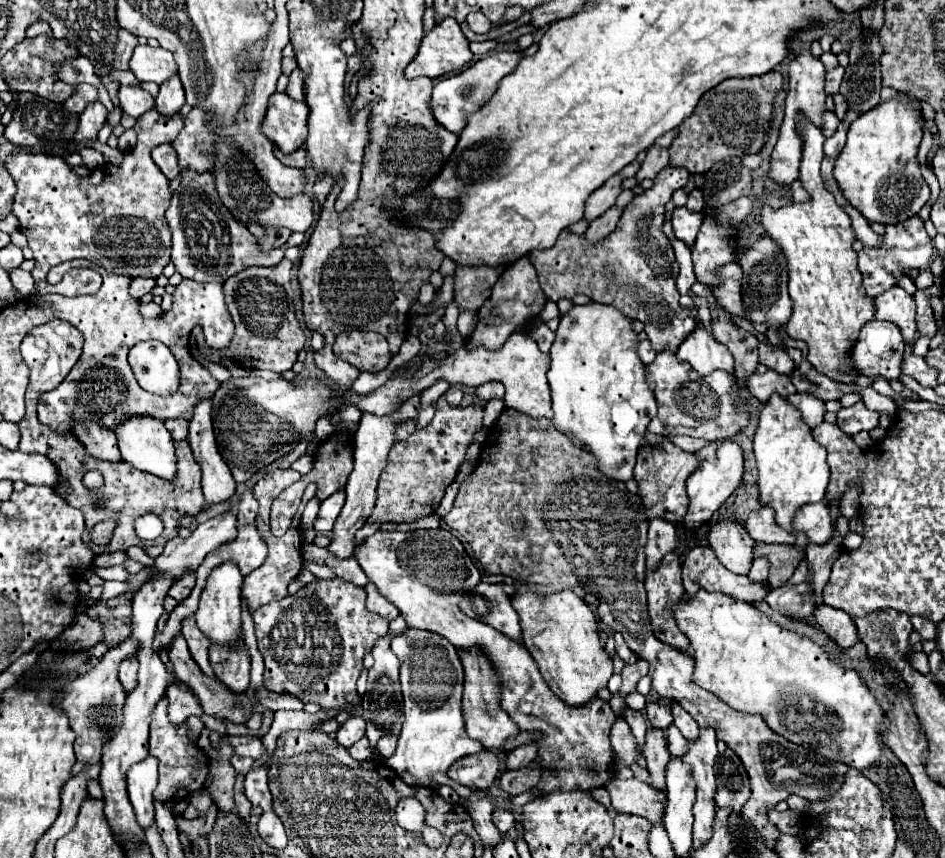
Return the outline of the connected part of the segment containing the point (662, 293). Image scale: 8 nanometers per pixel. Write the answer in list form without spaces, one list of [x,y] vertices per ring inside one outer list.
[[[684,167],[662,169],[654,179],[652,189],[634,195],[616,229],[598,245],[584,245],[578,235],[562,231],[550,249],[532,251],[530,261],[538,271],[544,295],[550,301],[588,295],[592,301],[614,305],[626,317],[644,323],[644,333],[656,353],[664,349],[676,353],[682,341],[696,329],[696,321],[690,317],[690,311],[682,309],[678,303],[680,293],[674,283],[678,263],[662,225],[666,221],[664,205],[676,189],[686,187],[688,177],[690,173]]]

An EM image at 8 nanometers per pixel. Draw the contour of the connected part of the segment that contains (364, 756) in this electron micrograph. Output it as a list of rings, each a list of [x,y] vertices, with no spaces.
[[[366,737],[360,739],[358,743],[354,743],[348,751],[350,751],[350,755],[352,755],[356,761],[368,761],[368,759],[372,759],[372,751],[370,751],[370,747],[368,747],[368,739],[366,739]]]

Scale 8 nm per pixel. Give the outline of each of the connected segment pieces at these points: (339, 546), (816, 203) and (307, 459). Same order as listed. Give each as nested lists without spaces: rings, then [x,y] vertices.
[[[362,413],[358,429],[354,433],[354,469],[346,483],[346,503],[342,507],[342,513],[334,525],[334,535],[330,543],[330,551],[338,557],[350,557],[354,551],[354,533],[364,525],[364,521],[370,517],[374,505],[376,505],[376,485],[380,479],[382,469],[388,463],[390,447],[396,443],[396,429],[402,425],[402,421],[394,421],[394,413],[388,415],[368,415]]]
[[[796,113],[796,131],[802,139],[802,161],[800,161],[800,183],[810,195],[808,201],[804,203],[788,203],[782,205],[780,209],[770,207],[768,203],[762,207],[760,213],[760,225],[762,229],[770,235],[770,239],[782,249],[786,263],[788,263],[788,293],[794,303],[792,307],[792,317],[786,323],[786,333],[792,339],[800,339],[808,345],[808,361],[812,367],[824,375],[828,375],[834,381],[844,381],[852,383],[854,377],[858,375],[852,369],[852,363],[848,361],[848,351],[852,343],[858,337],[858,331],[862,325],[870,319],[874,319],[874,301],[864,295],[862,291],[862,275],[856,267],[856,251],[852,249],[854,243],[854,231],[850,227],[850,217],[844,213],[844,209],[834,201],[834,195],[826,191],[822,177],[820,177],[820,163],[824,159],[822,145],[824,145],[824,135],[820,129],[808,121],[804,113]]]
[[[306,453],[306,455],[302,455],[300,459],[296,459],[296,461],[292,463],[292,467],[290,467],[290,469],[294,469],[294,471],[298,471],[298,473],[306,475],[306,473],[312,469],[312,463],[314,463],[314,457]]]

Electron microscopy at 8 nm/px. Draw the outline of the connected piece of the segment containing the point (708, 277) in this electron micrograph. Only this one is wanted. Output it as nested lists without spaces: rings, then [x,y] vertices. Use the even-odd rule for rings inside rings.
[[[740,197],[728,205],[718,207],[718,211],[714,211],[714,215],[710,219],[706,219],[700,227],[700,233],[696,237],[694,249],[692,249],[692,259],[694,259],[694,273],[696,279],[708,287],[714,287],[718,283],[714,271],[730,261],[734,261],[734,251],[736,251],[736,243],[732,241],[736,237],[736,223],[744,221],[752,211],[752,197]]]

